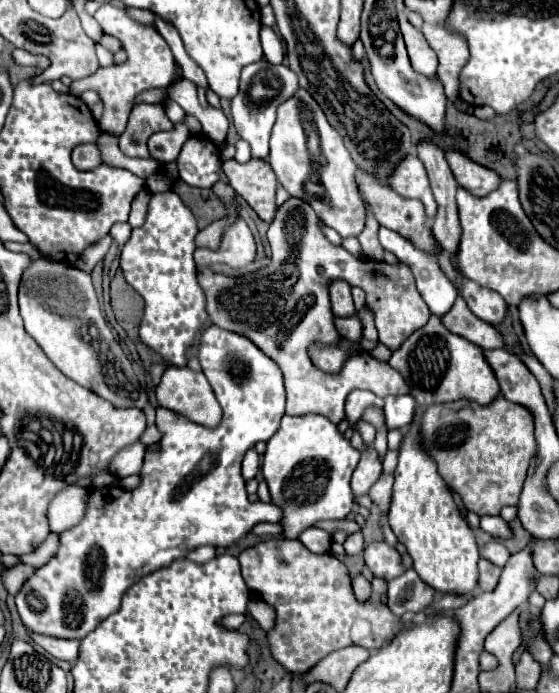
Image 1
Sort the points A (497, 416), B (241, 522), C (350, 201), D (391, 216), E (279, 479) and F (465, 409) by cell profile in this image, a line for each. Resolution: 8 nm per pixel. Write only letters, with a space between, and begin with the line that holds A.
A F
B
C
D
E

